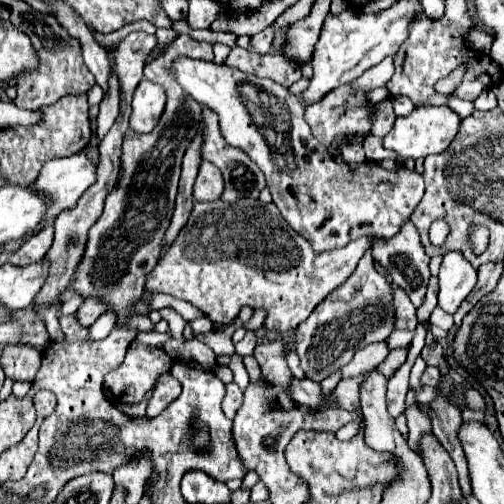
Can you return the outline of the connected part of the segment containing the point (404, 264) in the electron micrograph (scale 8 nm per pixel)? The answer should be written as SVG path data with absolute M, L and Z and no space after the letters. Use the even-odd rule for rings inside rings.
M405 221L405 223L401 225L401 229L399 229L397 235L393 235L391 239L379 239L379 241L375 241L373 249L375 249L375 251L373 251L373 257L375 257L383 267L389 269L393 281L395 281L399 287L403 287L403 289L407 291L409 299L413 301L413 305L419 307L419 303L423 301L423 291L427 289L427 279L431 277L431 273L429 273L429 261L431 261L431 257L425 253L423 245L421 245L417 227L415 227L411 221ZM409 245L413 245L413 249L405 249L405 247L409 247Z

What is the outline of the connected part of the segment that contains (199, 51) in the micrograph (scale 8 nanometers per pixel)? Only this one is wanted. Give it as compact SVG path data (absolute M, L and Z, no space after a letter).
M177 35L163 57L145 65L145 77L167 89L167 107L163 111L161 123L151 133L125 133L125 157L123 171L119 177L119 187L107 197L103 215L89 229L89 241L85 253L77 265L71 281L71 291L83 299L95 297L105 303L107 311L117 313L117 325L137 329L141 315L133 311L137 305L147 275L153 271L163 245L163 231L171 221L175 207L177 183L181 173L181 159L191 141L201 127L201 105L189 95L183 95L175 81L167 75L167 63L171 59L187 55L193 59L213 59L213 45L205 41L195 41L189 35Z

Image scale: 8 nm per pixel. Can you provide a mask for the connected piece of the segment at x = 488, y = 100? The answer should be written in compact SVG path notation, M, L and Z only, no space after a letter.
M483 91L483 93L475 99L475 109L487 111L487 109L493 109L493 107L497 107L497 99L495 99L493 91Z

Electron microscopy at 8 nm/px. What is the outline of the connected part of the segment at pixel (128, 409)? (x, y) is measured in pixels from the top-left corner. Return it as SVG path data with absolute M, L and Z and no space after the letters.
M153 387L146 393L146 396L143 400L137 404L128 405L123 404L121 402L116 402L115 406L119 409L122 413L129 415L129 417L142 417L146 414L147 403L151 398L153 393Z

